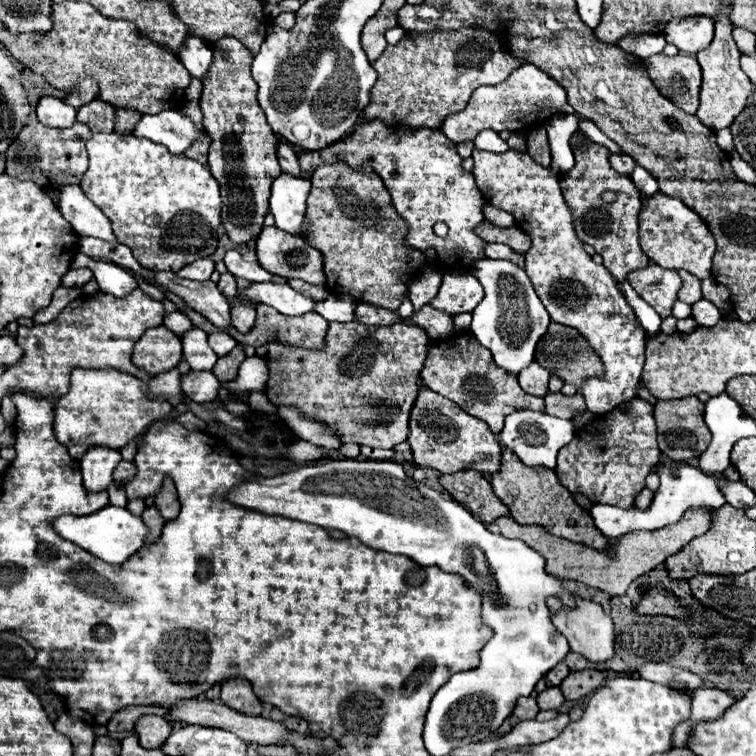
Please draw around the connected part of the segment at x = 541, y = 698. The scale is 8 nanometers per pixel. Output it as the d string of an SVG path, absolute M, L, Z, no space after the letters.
M547 686L547 688L537 696L537 704L539 704L541 710L557 710L563 702L565 702L565 698L563 698L559 686Z

